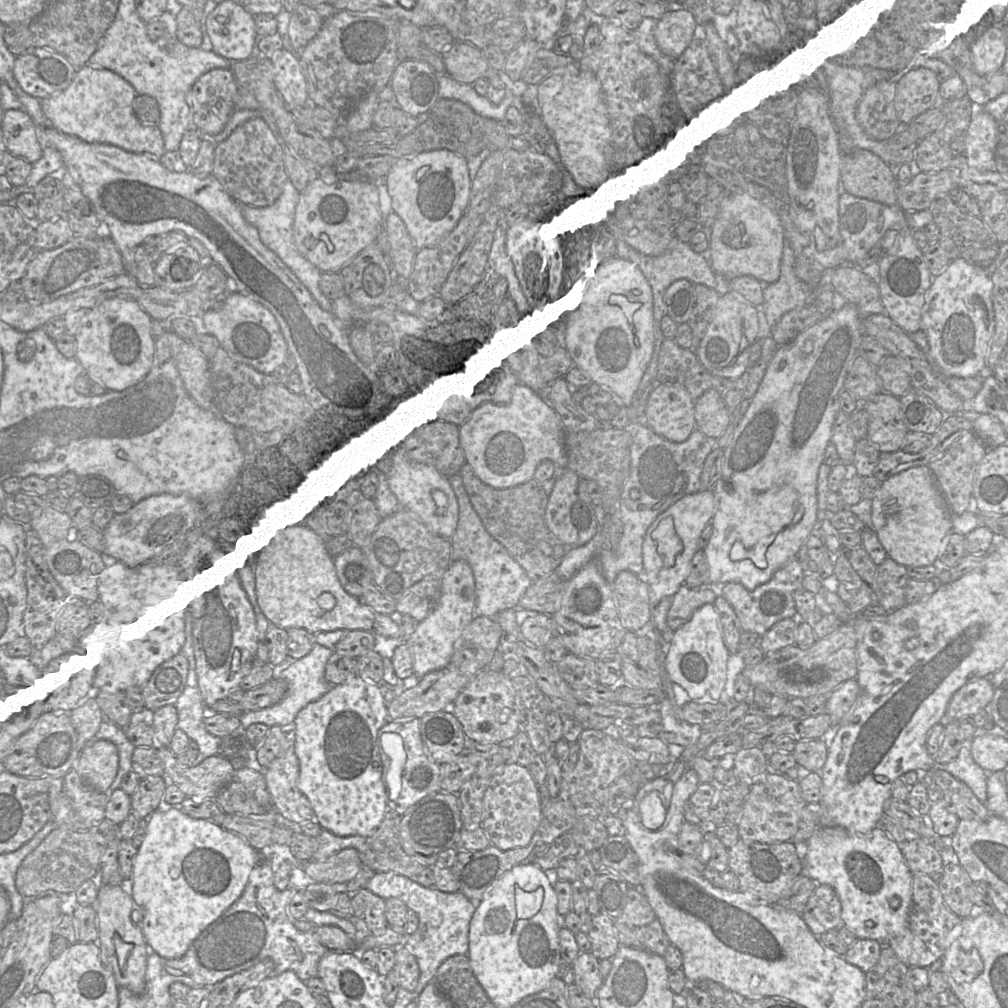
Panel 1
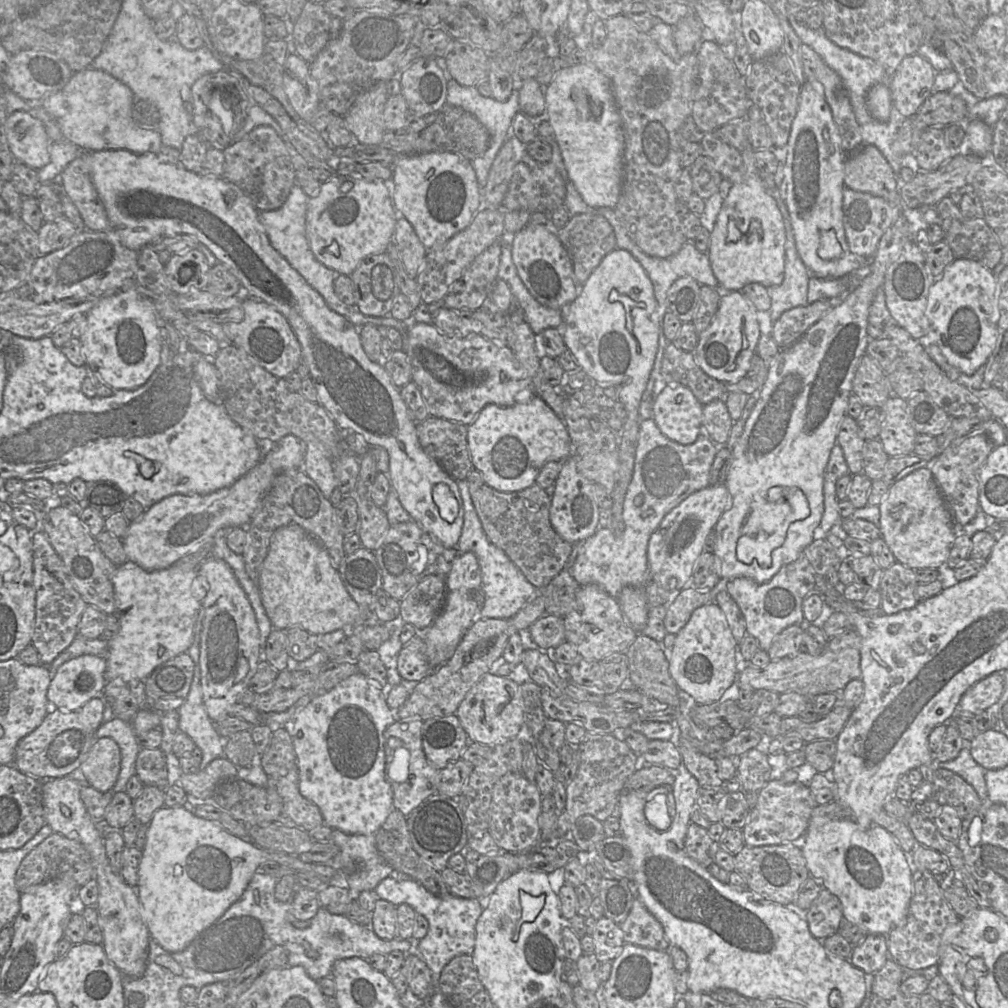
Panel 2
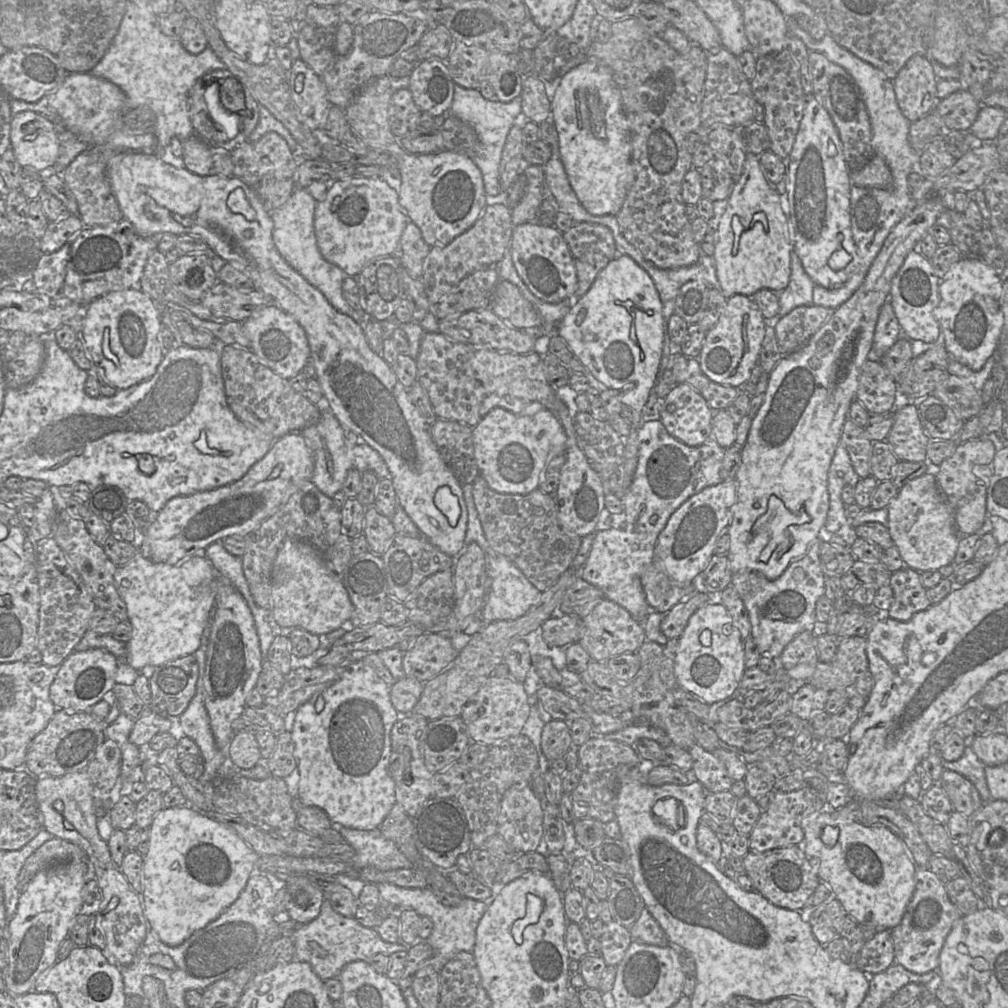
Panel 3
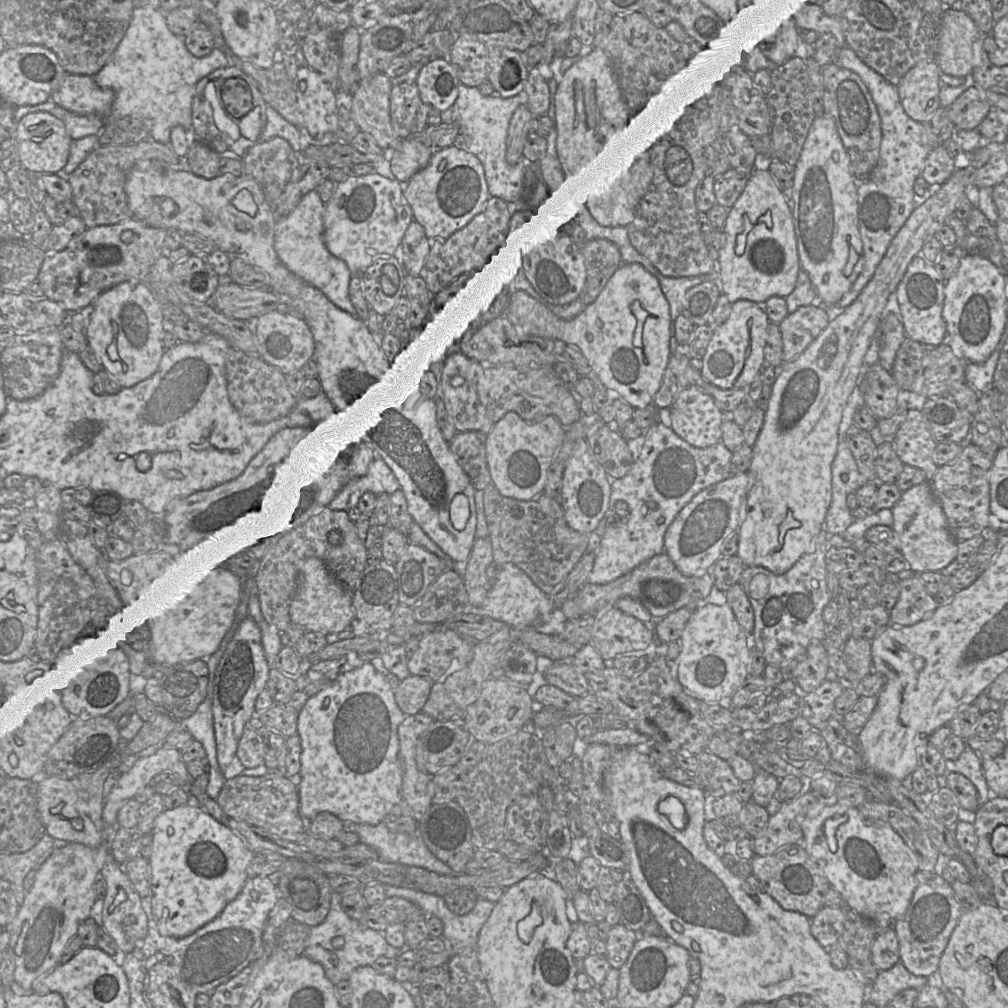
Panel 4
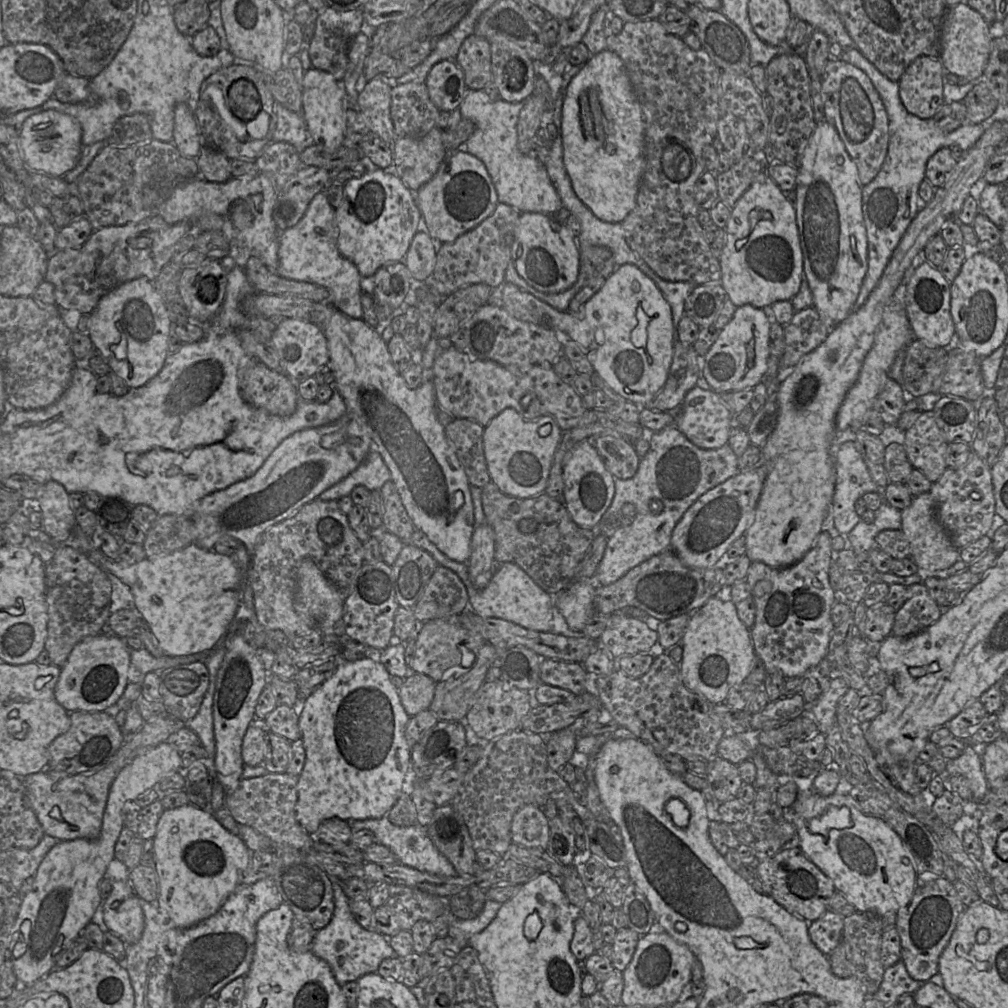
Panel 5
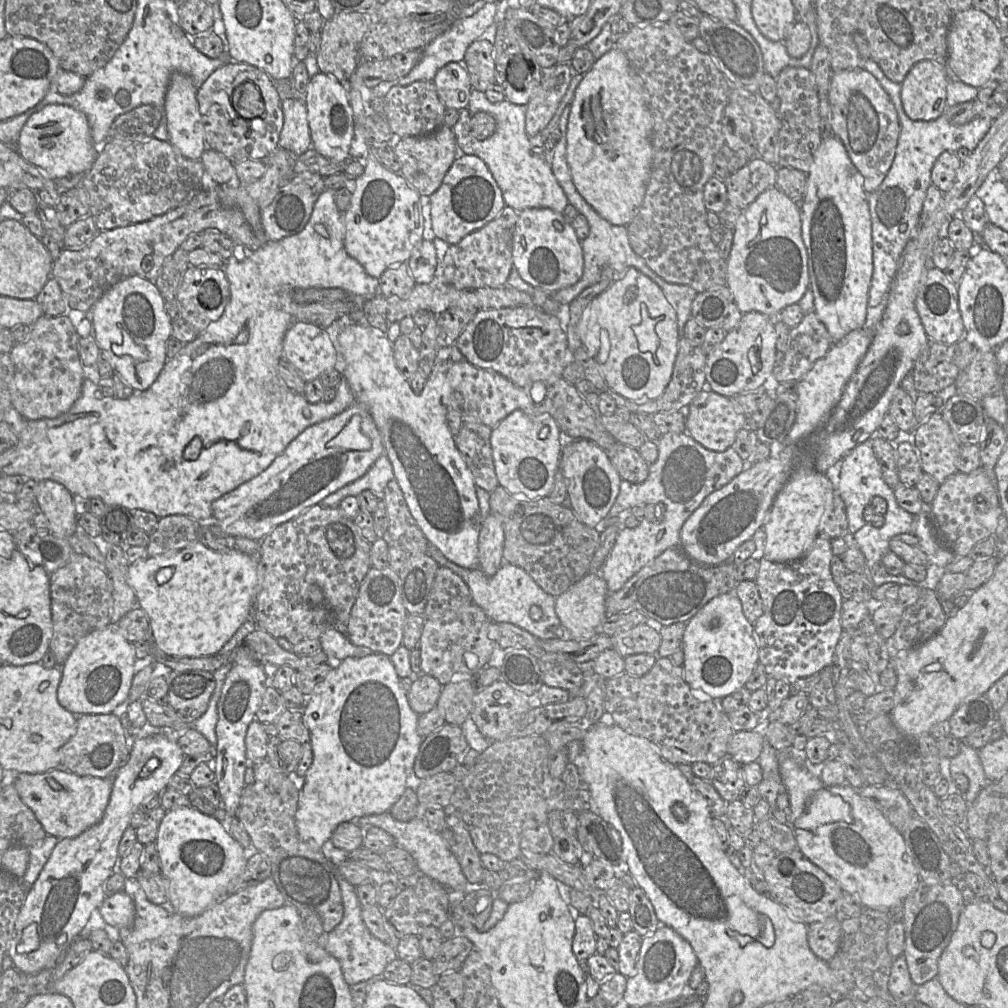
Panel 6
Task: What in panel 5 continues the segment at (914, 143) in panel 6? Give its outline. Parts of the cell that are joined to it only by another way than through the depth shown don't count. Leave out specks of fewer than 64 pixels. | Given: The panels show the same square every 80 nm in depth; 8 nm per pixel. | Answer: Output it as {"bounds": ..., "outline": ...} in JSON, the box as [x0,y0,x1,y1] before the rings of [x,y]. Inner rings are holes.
{"bounds":[833,48,986,310],"outline":[[[857,48],[834,50],[833,57],[843,59],[869,77],[882,100],[889,121],[889,145],[885,160],[877,176],[862,187],[862,211],[868,240],[868,269],[854,304],[856,310],[867,301],[876,287],[903,234],[922,207],[918,190],[926,178],[925,170],[929,158],[940,148],[952,145],[957,145],[967,152],[984,134],[986,126],[964,123],[954,131],[946,133],[932,118],[921,119],[910,114],[900,99],[898,82],[886,78]]]}

